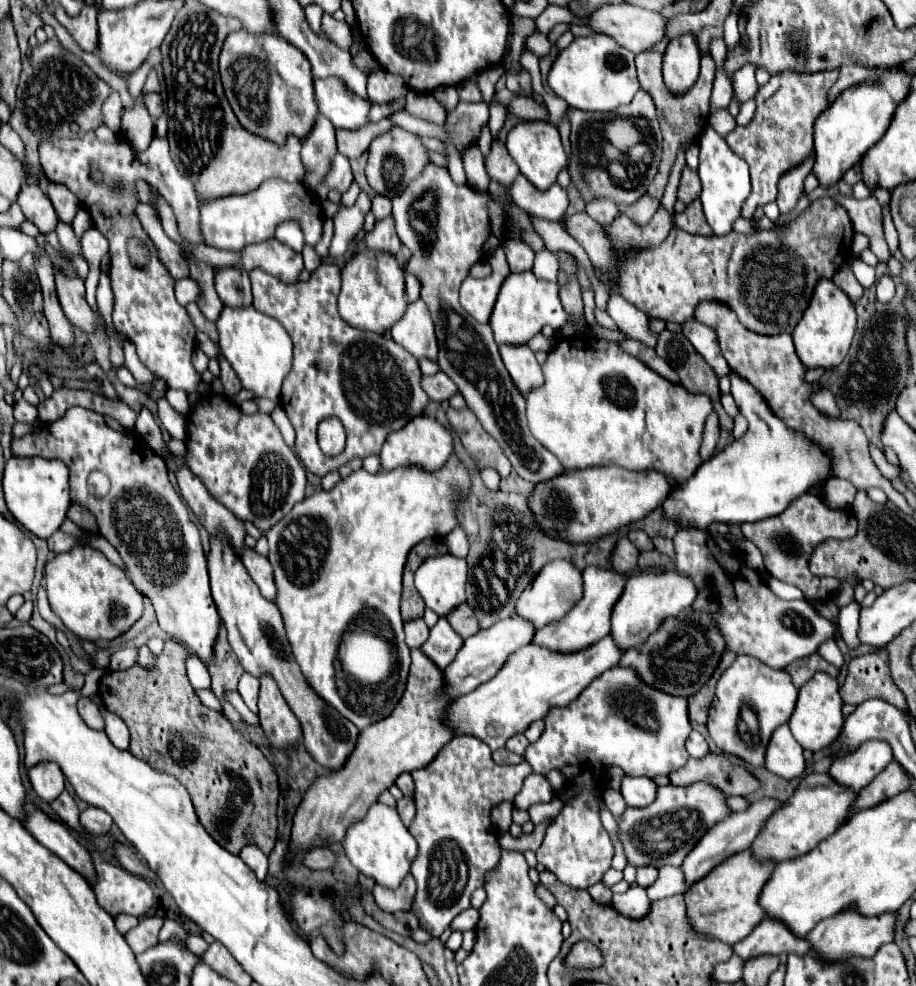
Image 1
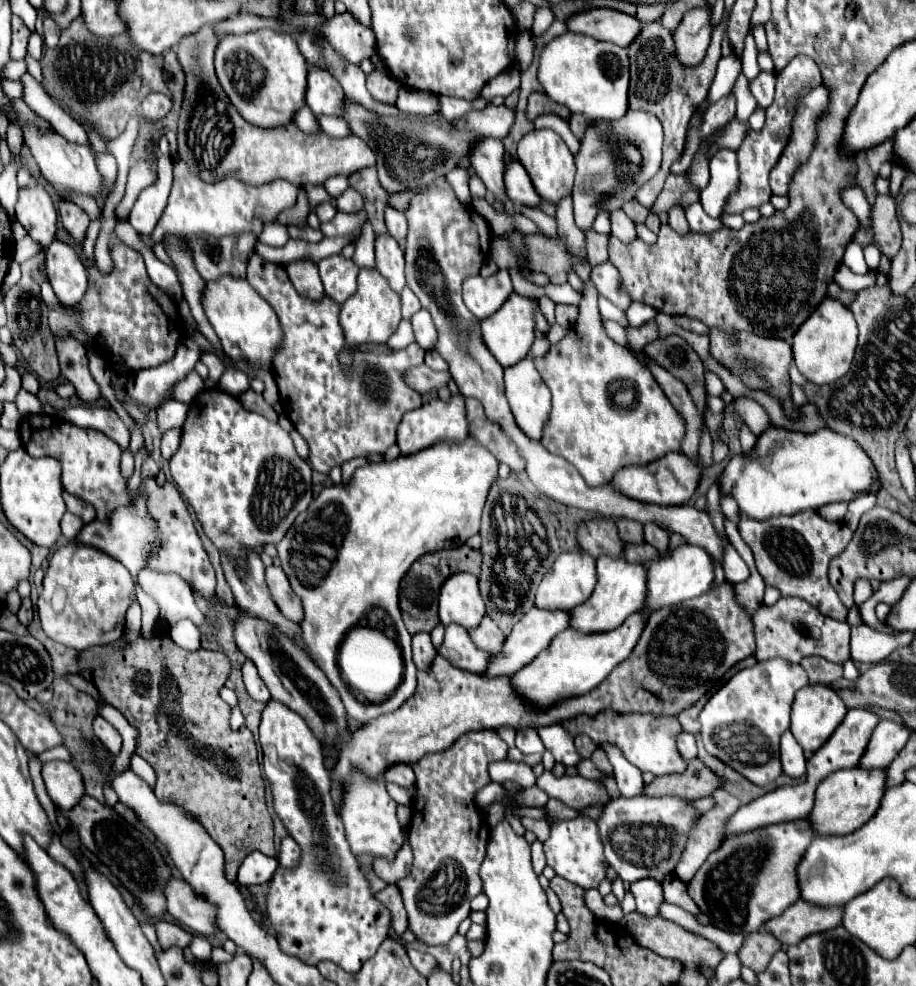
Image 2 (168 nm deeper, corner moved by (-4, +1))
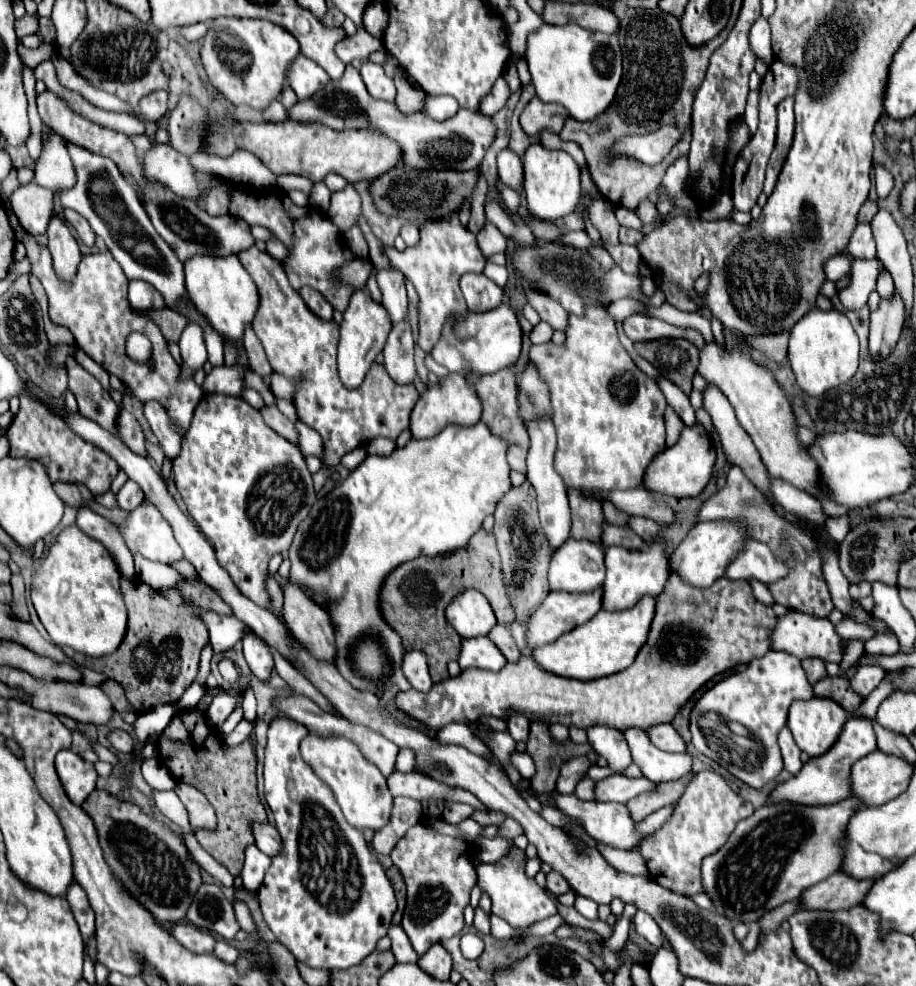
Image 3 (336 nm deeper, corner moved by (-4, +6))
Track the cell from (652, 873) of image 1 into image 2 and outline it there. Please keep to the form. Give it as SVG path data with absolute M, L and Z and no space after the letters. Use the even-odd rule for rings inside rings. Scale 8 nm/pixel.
M640 879L632 883L632 895L636 899L638 913L644 917L656 917L660 903L664 903L664 893L662 885L656 883L654 879Z

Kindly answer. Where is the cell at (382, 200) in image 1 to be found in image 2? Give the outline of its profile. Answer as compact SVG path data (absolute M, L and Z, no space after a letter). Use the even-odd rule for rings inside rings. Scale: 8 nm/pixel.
M386 207L386 227L394 239L404 239L408 233L408 221L402 211L396 211L392 207Z

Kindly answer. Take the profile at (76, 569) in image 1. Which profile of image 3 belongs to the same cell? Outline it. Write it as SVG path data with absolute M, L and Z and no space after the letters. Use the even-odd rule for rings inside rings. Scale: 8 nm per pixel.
M76 526L64 528L56 542L50 546L38 576L32 580L32 602L56 646L70 646L86 656L108 656L120 646L126 630L126 606L120 594L120 572L102 542L88 538Z

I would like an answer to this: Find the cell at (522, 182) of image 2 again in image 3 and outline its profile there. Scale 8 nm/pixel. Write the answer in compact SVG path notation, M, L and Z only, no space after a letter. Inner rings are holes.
M506 148L498 154L498 176L508 188L512 188L516 192L522 190L522 182L524 182L522 172L524 172L522 170L522 160L516 152Z

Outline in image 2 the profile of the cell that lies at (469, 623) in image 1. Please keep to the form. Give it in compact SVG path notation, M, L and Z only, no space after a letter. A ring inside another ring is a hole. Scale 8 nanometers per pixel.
M486 617L484 623L480 623L480 627L476 627L476 631L470 631L470 633L472 633L474 643L480 649L484 649L484 651L488 651L492 655L498 655L502 651L506 635L498 629L498 625L490 617Z

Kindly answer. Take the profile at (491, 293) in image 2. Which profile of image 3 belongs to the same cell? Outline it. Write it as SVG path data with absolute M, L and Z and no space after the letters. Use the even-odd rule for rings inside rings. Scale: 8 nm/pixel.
M464 274L460 288L470 312L488 312L500 306L504 294L504 290L484 274Z

